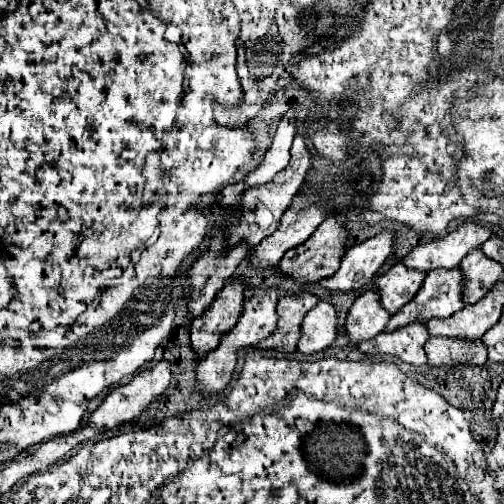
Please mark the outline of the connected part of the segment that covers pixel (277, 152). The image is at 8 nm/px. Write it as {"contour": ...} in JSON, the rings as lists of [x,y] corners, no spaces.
{"contour":[[[288,110],[276,130],[274,142],[268,148],[264,160],[258,164],[256,170],[252,170],[244,180],[240,180],[238,184],[232,184],[232,192],[228,192],[226,188],[220,192],[220,202],[234,204],[238,200],[238,194],[242,192],[242,188],[248,188],[252,184],[266,184],[268,180],[272,180],[288,162],[290,162],[290,144],[294,140],[296,134],[296,126],[294,126],[296,118],[294,118],[294,110]]]}

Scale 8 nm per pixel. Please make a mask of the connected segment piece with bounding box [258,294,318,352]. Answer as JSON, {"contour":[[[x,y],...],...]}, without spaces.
{"contour":[[[312,294],[302,296],[286,296],[278,300],[276,312],[278,312],[278,324],[276,330],[258,344],[262,350],[282,350],[282,352],[294,352],[296,340],[300,336],[300,324],[304,316],[314,308],[318,302]]]}

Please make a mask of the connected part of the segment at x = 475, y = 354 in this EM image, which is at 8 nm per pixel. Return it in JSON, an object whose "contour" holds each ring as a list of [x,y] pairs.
{"contour":[[[430,336],[424,344],[428,366],[484,366],[486,352],[484,344],[464,344],[464,340],[448,340],[440,336]]]}

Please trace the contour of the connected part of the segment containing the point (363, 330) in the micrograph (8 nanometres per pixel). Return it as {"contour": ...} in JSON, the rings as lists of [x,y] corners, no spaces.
{"contour":[[[376,288],[366,290],[350,308],[344,324],[344,332],[350,338],[352,346],[358,346],[364,340],[374,338],[384,330],[384,324],[388,324],[390,314],[380,308],[378,292]]]}

